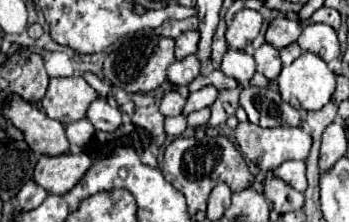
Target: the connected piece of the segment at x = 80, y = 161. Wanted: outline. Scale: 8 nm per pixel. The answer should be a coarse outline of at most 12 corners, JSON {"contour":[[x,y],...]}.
{"contour":[[81,153],[43,155],[33,179],[67,193],[91,167]]}

